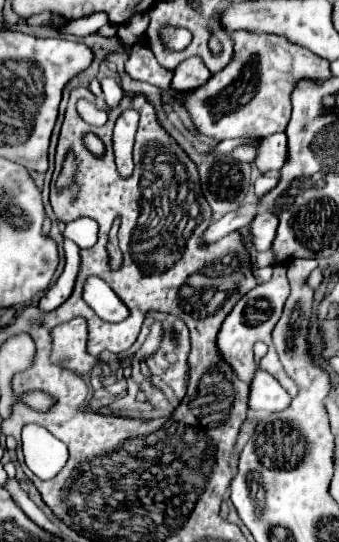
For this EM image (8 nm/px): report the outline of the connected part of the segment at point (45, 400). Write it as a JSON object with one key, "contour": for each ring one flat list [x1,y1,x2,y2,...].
{"contour":[[27,391,23,395,23,401,27,403,27,407,31,407,35,411,49,411,51,403,55,403,51,399,51,395,47,395,45,391]]}

